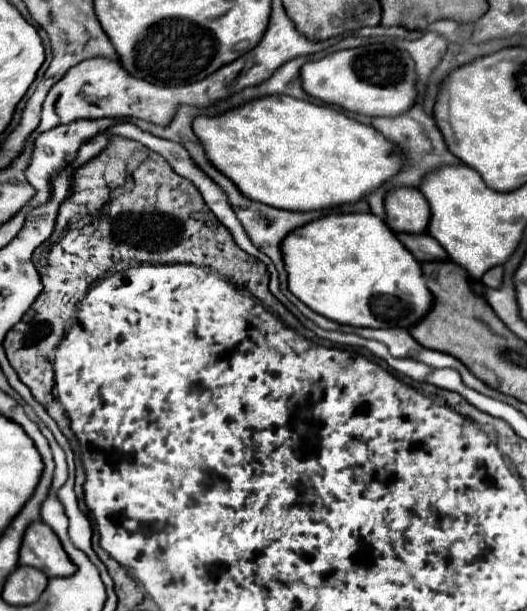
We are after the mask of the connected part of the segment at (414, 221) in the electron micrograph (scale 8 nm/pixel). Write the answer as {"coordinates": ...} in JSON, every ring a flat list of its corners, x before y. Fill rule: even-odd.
{"coordinates":[[395,187,385,195,385,223,395,233,425,233,429,205,419,189]]}

